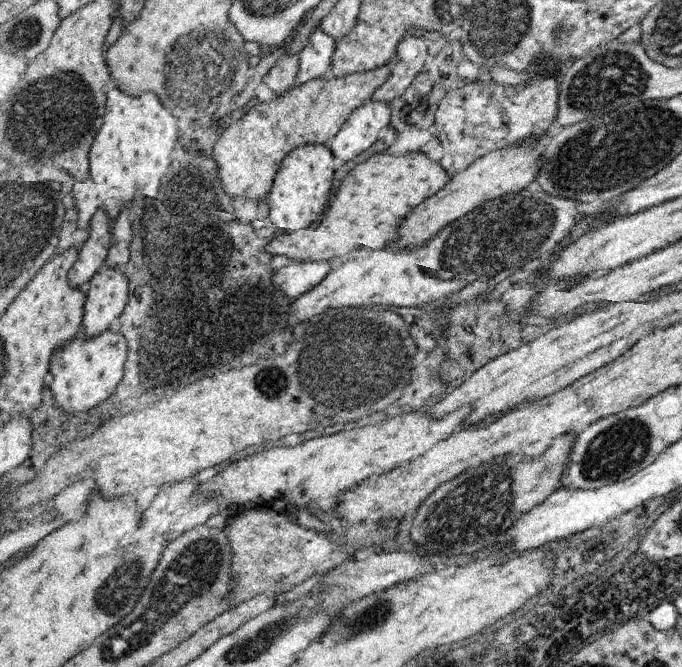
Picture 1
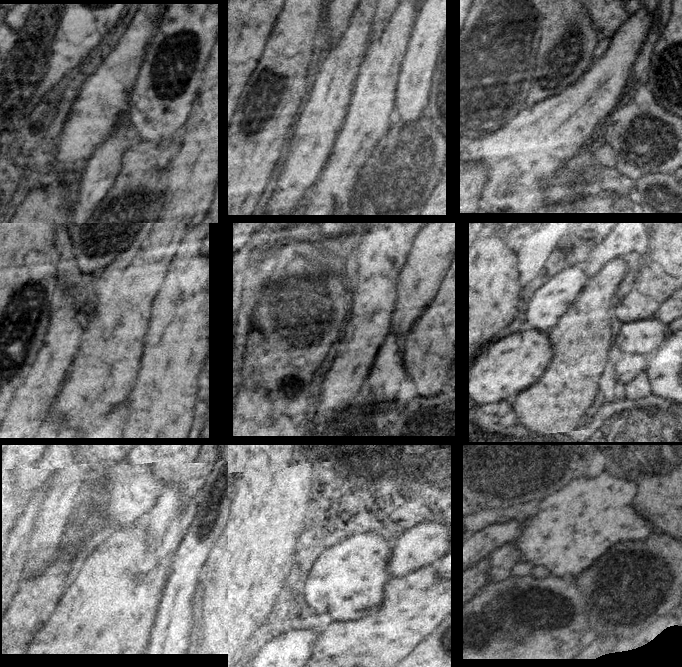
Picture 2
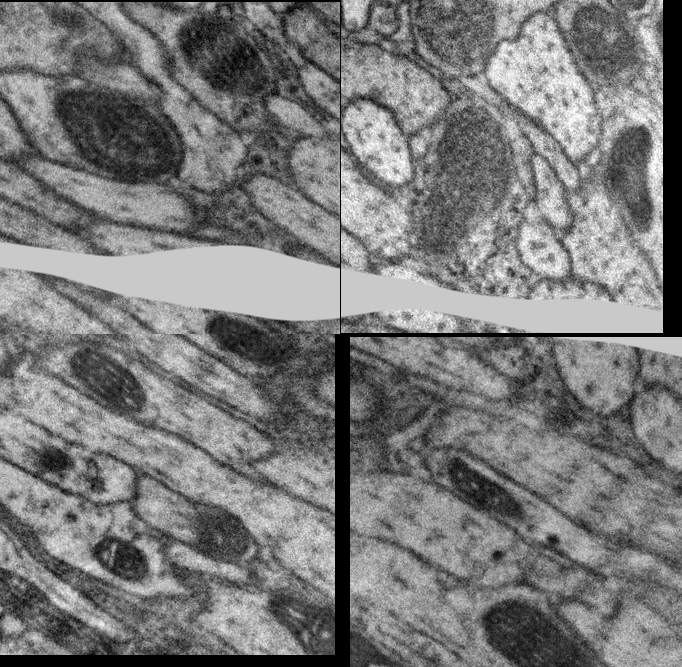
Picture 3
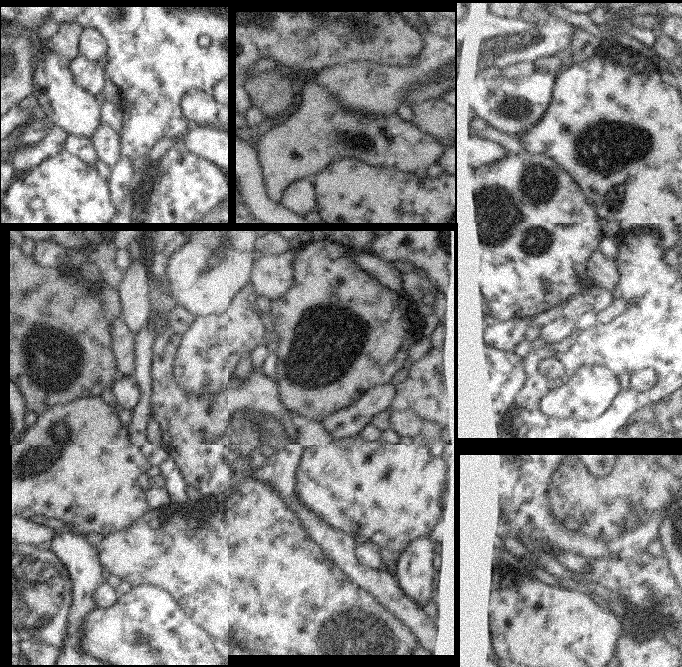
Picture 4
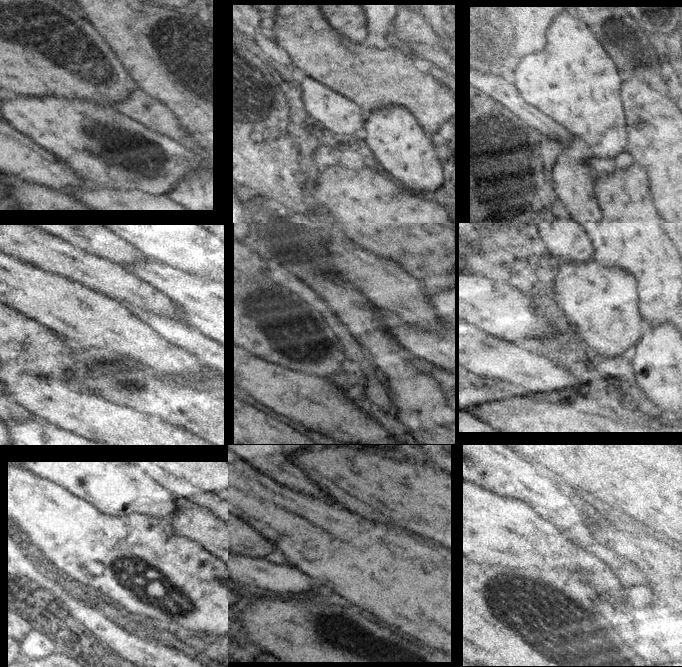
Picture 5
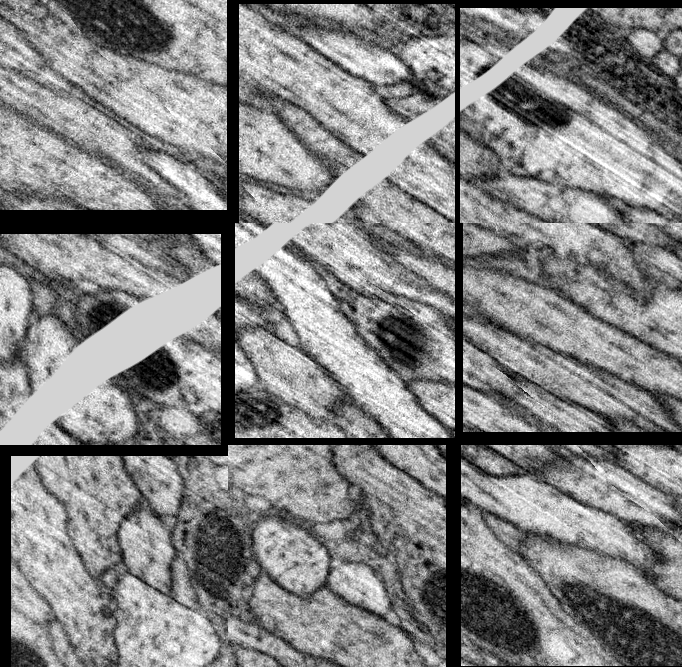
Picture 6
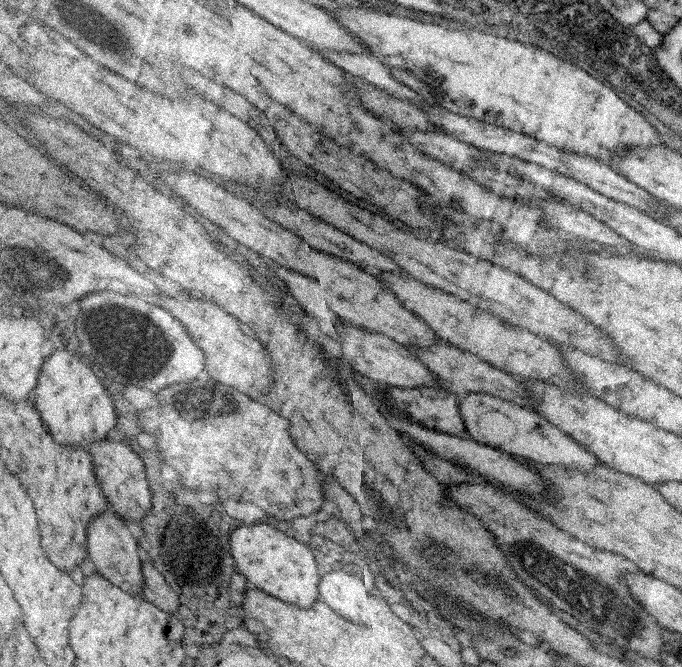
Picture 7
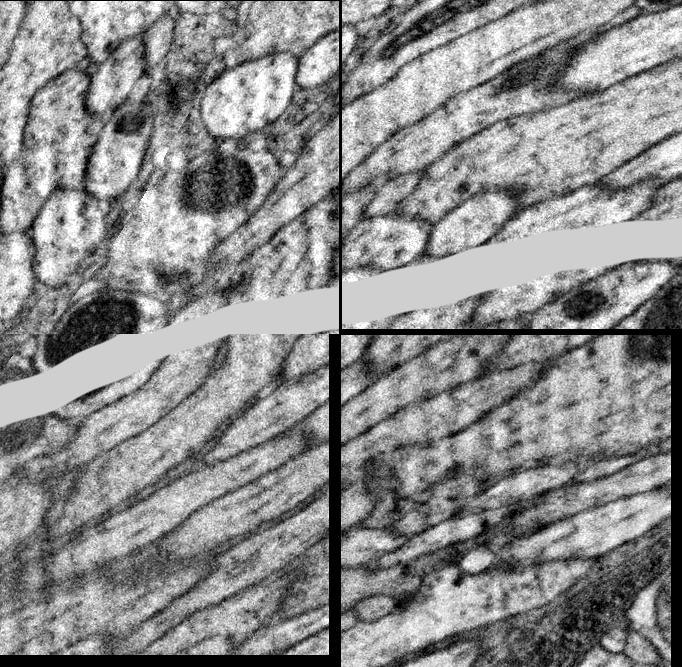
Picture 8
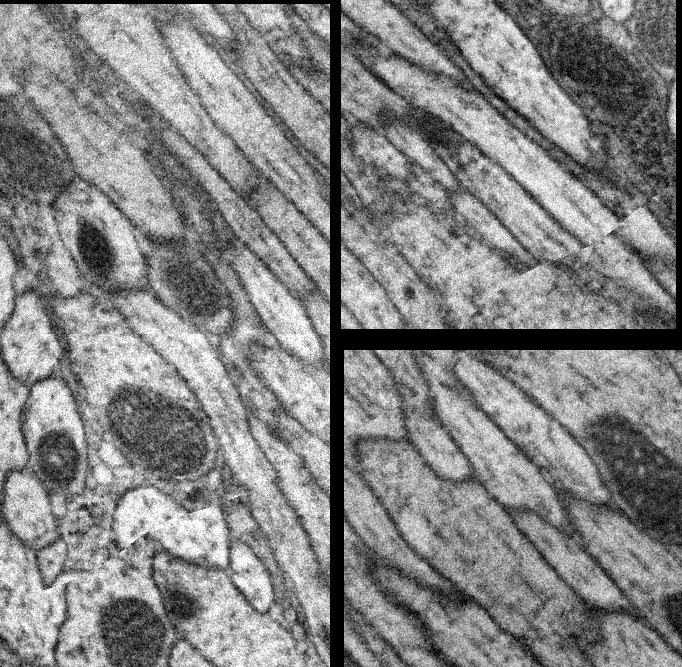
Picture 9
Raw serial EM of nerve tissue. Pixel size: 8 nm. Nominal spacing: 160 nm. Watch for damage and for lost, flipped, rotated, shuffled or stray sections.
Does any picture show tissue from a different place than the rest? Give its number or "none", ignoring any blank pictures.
4

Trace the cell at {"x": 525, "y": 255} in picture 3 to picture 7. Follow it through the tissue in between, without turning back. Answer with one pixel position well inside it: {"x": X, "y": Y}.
{"x": 121, "y": 470}

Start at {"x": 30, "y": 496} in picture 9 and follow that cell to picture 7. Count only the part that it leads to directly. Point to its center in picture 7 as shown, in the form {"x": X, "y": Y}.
{"x": 112, "y": 547}

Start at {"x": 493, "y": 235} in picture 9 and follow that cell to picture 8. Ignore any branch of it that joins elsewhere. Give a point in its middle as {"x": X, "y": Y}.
{"x": 519, "y": 487}

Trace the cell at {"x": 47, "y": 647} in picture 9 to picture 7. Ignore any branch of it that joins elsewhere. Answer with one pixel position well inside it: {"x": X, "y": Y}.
{"x": 130, "y": 653}

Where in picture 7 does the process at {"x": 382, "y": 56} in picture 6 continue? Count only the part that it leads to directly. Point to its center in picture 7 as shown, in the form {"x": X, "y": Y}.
{"x": 303, "y": 19}

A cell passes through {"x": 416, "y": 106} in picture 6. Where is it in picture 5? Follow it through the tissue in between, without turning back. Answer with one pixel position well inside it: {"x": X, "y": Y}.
{"x": 234, "y": 536}

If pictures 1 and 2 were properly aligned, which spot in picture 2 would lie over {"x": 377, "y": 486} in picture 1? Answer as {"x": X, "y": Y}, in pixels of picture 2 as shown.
{"x": 152, "y": 294}

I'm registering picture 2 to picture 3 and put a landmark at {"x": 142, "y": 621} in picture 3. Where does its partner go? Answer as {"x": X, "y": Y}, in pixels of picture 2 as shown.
{"x": 15, "y": 176}

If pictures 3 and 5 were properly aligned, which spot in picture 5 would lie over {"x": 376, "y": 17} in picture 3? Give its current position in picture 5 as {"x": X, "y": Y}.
{"x": 398, "y": 40}

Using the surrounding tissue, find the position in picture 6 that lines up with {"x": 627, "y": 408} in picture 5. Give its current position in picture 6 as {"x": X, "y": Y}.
{"x": 39, "y": 239}

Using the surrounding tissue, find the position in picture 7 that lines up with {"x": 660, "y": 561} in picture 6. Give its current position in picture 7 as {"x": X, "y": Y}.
{"x": 626, "y": 526}

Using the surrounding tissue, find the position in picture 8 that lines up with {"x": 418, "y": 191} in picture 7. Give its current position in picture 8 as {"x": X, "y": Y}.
{"x": 406, "y": 491}

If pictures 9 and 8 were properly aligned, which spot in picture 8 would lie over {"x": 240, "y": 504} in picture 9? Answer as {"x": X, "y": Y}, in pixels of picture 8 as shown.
{"x": 286, "y": 117}

